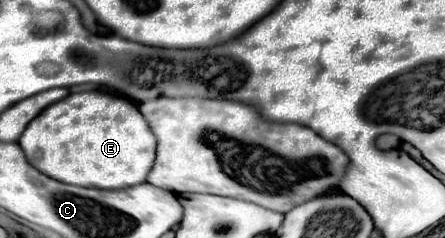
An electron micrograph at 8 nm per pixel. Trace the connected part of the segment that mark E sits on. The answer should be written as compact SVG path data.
M108 91L70 93L66 99L46 107L36 119L32 119L32 123L28 123L28 129L20 137L20 147L24 149L28 163L44 175L70 185L98 189L126 189L144 183L156 157L156 137L140 115L138 105Z

